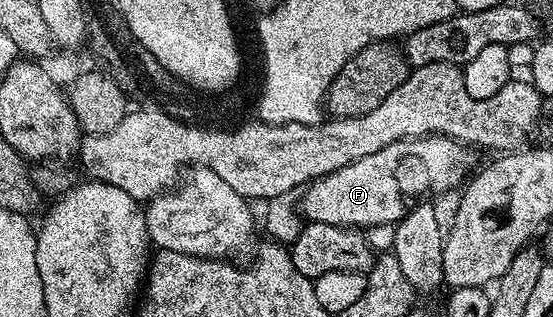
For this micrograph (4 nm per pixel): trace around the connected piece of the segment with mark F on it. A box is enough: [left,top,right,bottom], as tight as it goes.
[299,134,474,228]

